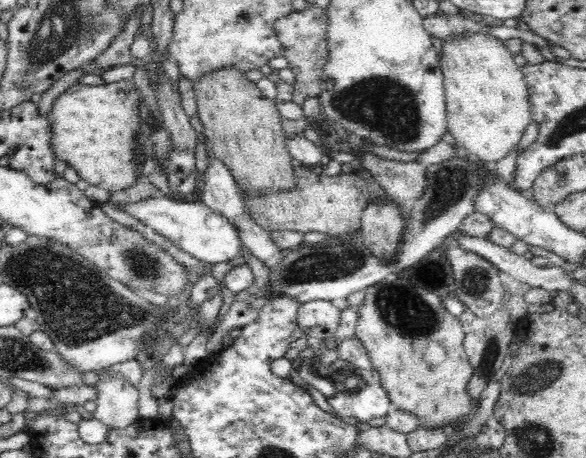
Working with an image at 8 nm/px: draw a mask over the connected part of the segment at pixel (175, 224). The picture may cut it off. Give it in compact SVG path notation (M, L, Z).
M150 197L129 205L116 205L122 206L132 217L149 225L158 235L168 237L170 241L174 241L176 247L200 261L213 265L222 261L226 263L236 259L242 251L243 243L242 238L238 236L238 228L201 201L186 202L165 197Z

